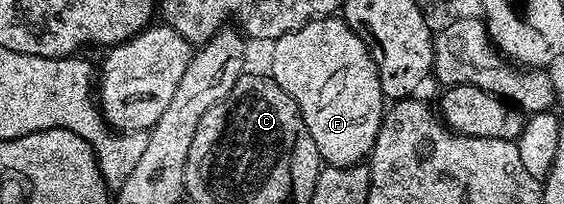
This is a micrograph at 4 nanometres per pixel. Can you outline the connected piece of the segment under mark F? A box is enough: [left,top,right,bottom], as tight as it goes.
[270,16,386,166]

